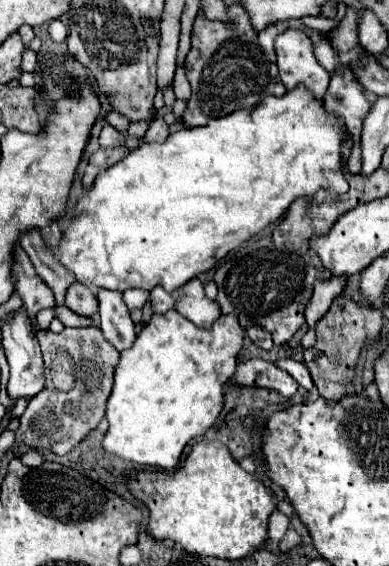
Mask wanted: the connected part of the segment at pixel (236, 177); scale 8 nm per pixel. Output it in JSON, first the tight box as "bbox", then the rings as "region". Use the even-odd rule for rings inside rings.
{"bbox":[53,84,349,292],"region":[[[299,84],[299,88],[293,88],[289,92],[285,92],[285,96],[280,98],[274,96],[265,97],[257,108],[245,108],[241,112],[233,112],[233,116],[223,116],[217,120],[209,120],[207,126],[201,128],[183,128],[179,132],[169,134],[169,138],[163,144],[141,144],[139,148],[131,150],[121,162],[117,162],[115,166],[111,166],[109,170],[105,170],[103,174],[97,176],[95,184],[91,190],[83,192],[83,196],[77,202],[77,218],[73,218],[73,222],[69,224],[61,244],[53,250],[55,258],[61,260],[61,264],[65,268],[69,268],[77,282],[91,286],[91,288],[107,288],[107,290],[119,290],[125,292],[127,288],[143,288],[143,290],[151,290],[155,286],[163,286],[167,292],[173,292],[175,288],[183,286],[185,282],[189,282],[191,278],[195,278],[201,272],[211,270],[229,250],[237,248],[239,244],[243,244],[245,240],[257,236],[261,230],[265,230],[269,224],[281,220],[285,216],[285,212],[289,210],[289,206],[297,200],[297,198],[305,198],[311,200],[315,196],[317,190],[321,188],[329,188],[329,192],[337,192],[337,196],[341,192],[349,190],[349,184],[343,176],[343,154],[341,154],[341,144],[343,140],[349,136],[349,130],[345,130],[345,124],[337,124],[337,120],[333,120],[333,116],[329,116],[329,112],[325,112],[323,100],[317,100],[313,96],[313,92],[309,92],[303,84]]]}

